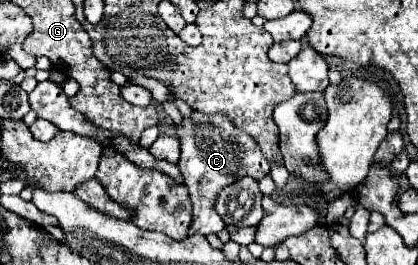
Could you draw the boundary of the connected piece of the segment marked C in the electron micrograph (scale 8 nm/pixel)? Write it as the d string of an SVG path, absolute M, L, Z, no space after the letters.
M192 118L190 120L182 120L182 124L178 124L178 138L180 138L180 146L182 146L182 154L180 154L180 174L184 178L186 188L190 190L190 200L194 206L194 220L190 226L190 234L218 234L224 228L224 220L218 216L214 204L216 204L216 196L218 192L244 178L250 176L254 180L262 180L268 172L270 172L270 164L266 162L266 158L262 156L256 140L250 134L240 134L240 136L232 136L226 138L218 132L212 134L196 134L192 132Z

